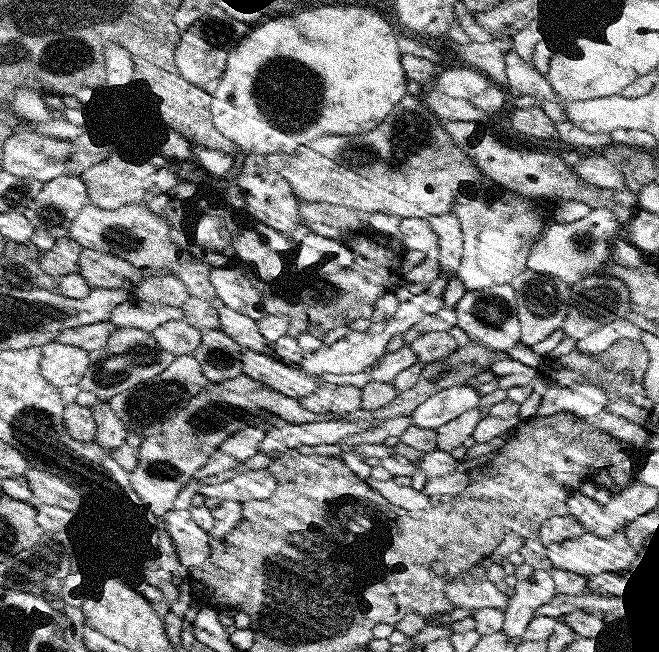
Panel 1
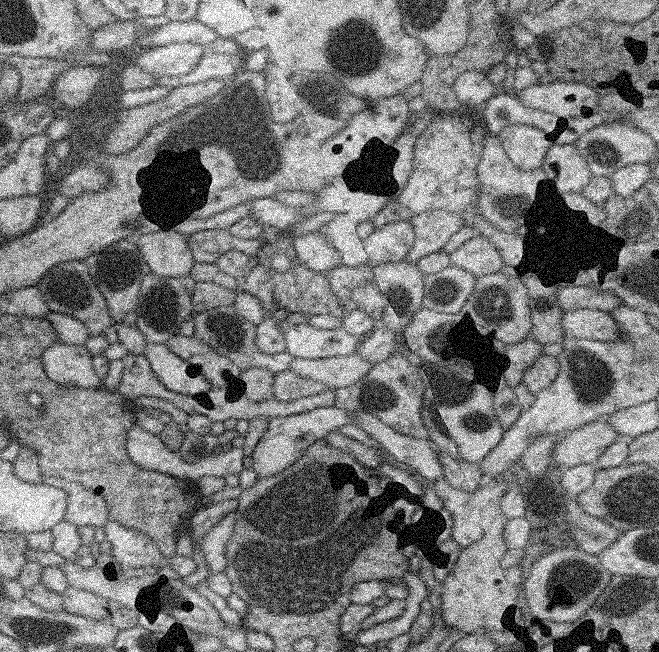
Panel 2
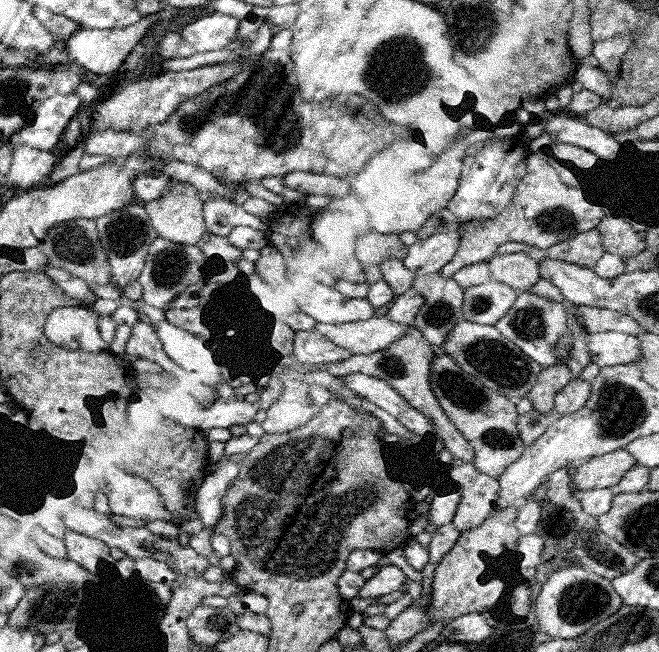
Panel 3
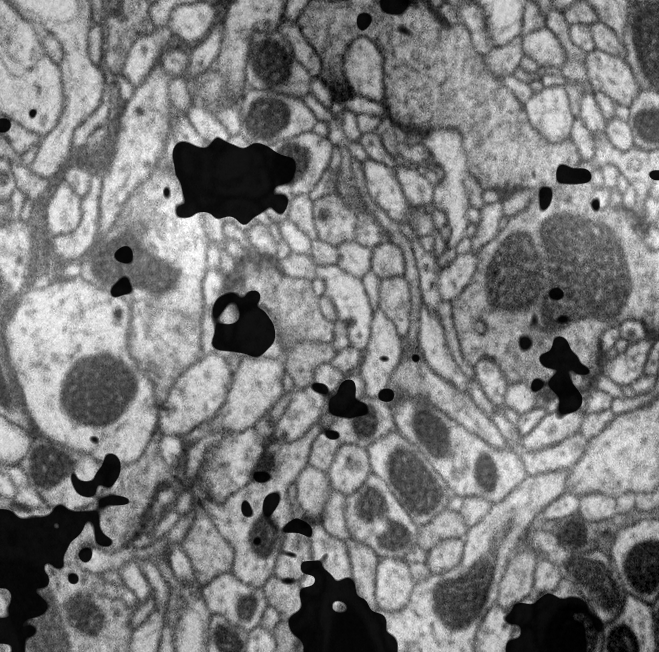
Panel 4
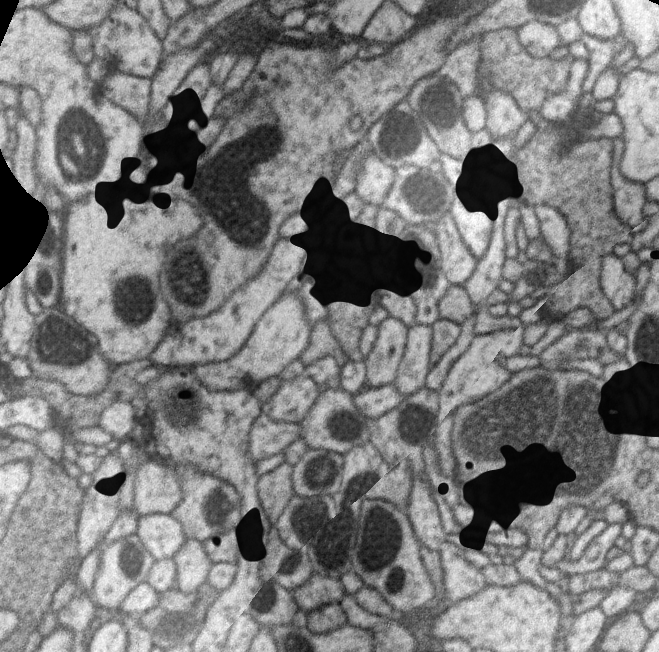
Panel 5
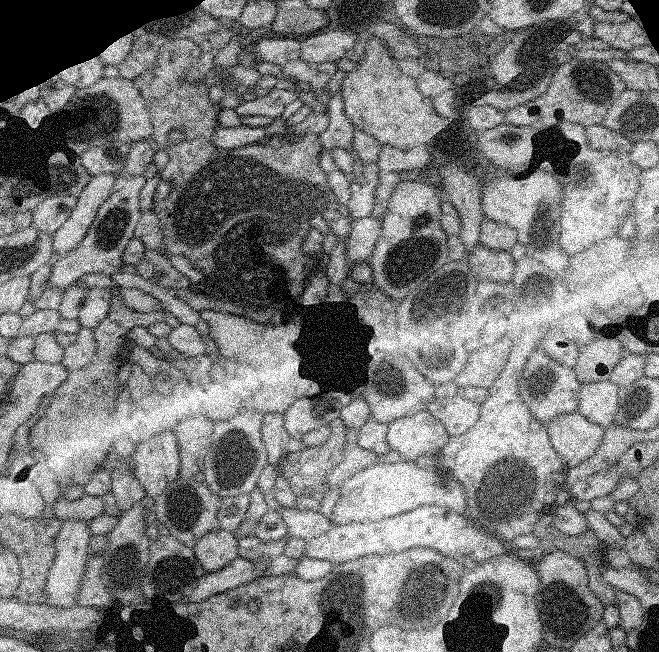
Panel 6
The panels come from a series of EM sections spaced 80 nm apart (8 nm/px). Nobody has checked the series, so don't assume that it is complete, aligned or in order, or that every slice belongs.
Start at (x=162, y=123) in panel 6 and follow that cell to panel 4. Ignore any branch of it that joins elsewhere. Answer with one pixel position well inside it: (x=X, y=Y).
(x=560, y=273)

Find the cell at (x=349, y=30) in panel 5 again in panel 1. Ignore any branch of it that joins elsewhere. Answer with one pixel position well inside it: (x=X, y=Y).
(x=594, y=171)

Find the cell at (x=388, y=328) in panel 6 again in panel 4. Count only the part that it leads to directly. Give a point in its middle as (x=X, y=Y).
(x=413, y=378)

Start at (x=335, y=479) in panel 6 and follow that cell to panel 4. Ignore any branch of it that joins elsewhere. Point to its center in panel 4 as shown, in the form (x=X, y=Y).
(x=302, y=361)

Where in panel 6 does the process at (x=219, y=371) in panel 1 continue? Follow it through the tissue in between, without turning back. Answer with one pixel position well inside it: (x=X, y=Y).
(x=396, y=388)

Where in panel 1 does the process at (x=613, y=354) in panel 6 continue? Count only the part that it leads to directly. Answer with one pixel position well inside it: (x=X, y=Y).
(x=62, y=260)

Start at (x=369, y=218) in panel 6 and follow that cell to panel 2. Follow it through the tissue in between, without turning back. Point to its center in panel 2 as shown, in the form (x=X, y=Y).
(x=421, y=454)

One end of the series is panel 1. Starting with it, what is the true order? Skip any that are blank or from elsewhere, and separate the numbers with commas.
1, 4, 3, 2, 5, 6

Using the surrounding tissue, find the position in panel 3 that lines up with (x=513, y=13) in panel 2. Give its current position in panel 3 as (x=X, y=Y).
(x=576, y=32)

